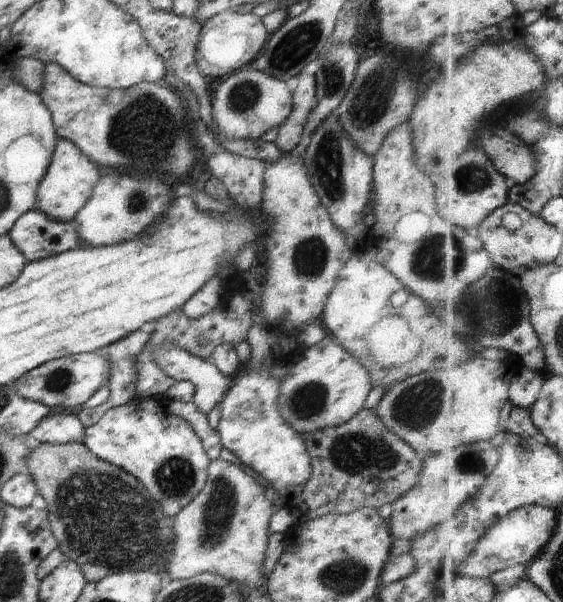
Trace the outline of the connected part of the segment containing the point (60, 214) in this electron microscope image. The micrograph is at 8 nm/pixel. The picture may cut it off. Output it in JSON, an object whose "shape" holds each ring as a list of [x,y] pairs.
{"shape":[[[58,139],[48,170],[42,177],[37,190],[38,209],[54,221],[70,223],[78,211],[88,202],[94,187],[103,173],[73,142]]]}

